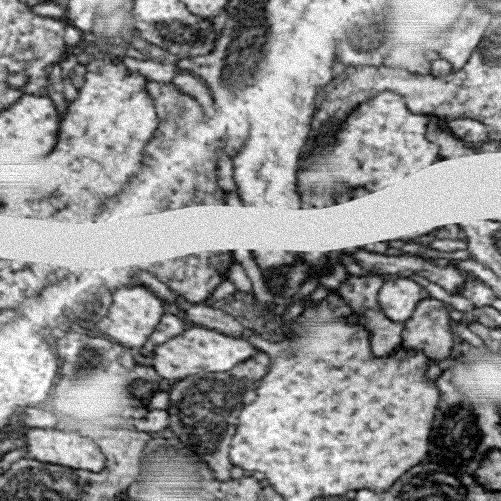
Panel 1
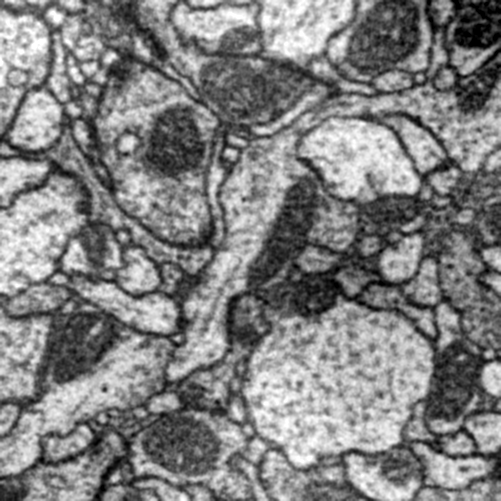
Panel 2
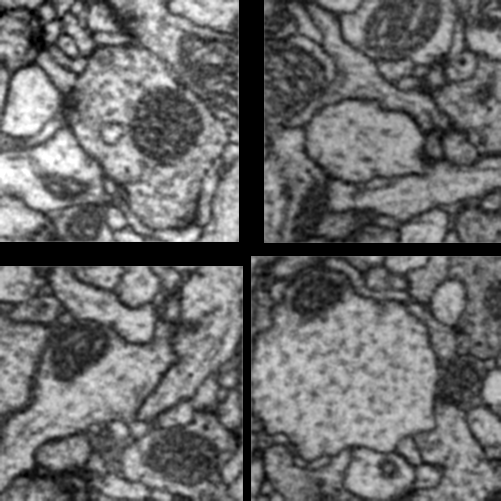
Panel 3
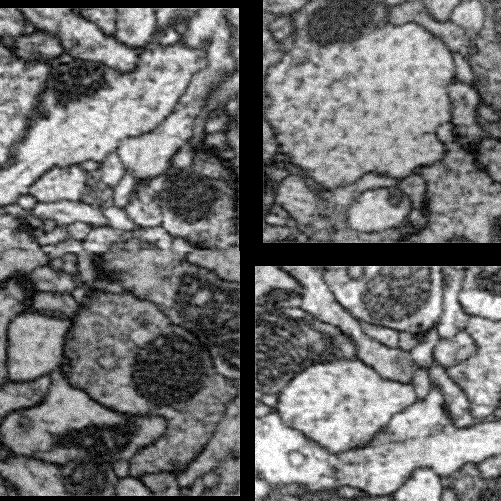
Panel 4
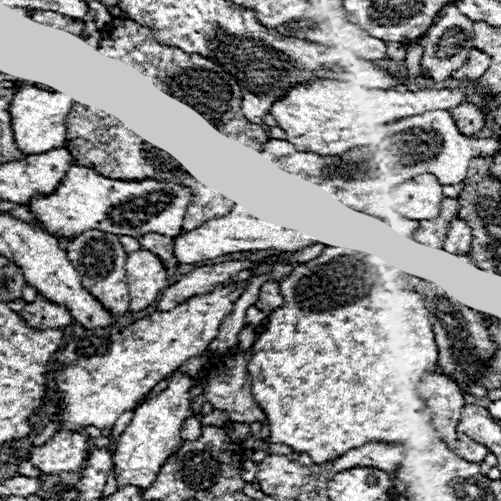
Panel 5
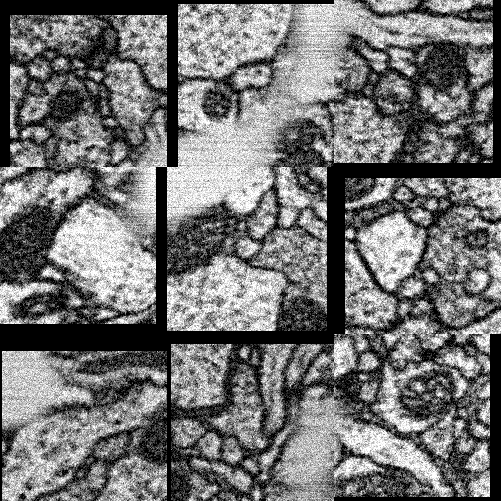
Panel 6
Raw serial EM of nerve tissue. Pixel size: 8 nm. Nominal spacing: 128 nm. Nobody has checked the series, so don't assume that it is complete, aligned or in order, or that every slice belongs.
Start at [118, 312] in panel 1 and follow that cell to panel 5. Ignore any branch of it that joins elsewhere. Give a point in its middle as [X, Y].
[146, 278]

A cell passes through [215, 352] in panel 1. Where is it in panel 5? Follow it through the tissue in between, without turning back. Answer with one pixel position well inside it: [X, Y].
[44, 265]

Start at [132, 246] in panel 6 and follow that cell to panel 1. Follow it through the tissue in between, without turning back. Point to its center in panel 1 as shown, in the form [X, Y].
[383, 146]

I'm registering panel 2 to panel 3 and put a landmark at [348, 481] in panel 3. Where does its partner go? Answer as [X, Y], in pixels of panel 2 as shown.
[348, 476]

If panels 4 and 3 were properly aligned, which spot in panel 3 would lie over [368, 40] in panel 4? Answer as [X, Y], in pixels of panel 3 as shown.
[356, 304]

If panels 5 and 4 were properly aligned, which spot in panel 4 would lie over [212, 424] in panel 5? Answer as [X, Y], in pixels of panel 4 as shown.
[208, 151]

